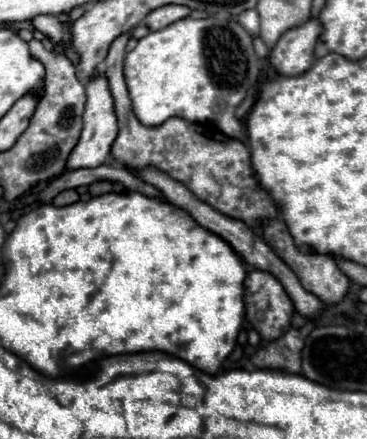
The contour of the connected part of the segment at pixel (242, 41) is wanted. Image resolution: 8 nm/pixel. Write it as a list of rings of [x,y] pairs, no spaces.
[[[186,16],[162,30],[148,32],[124,60],[126,86],[134,114],[142,124],[158,126],[172,116],[190,122],[214,120],[220,132],[240,142],[246,142],[246,134],[234,112],[258,80],[258,72],[252,36],[234,16],[230,20]]]

